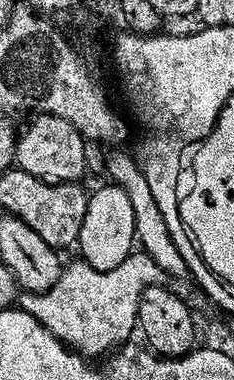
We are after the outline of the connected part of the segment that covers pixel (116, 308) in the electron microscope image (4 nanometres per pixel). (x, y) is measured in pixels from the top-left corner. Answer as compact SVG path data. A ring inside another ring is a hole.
M141 252L131 254L128 260L124 260L124 264L120 264L120 268L116 268L112 272L100 272L86 262L75 260L71 266L69 263L63 269L59 282L51 291L43 294L23 293L20 298L20 306L33 318L40 320L40 324L44 324L44 328L48 328L48 332L52 332L52 336L56 336L56 340L60 340L65 346L70 347L75 354L81 354L87 360L95 360L94 358L102 360L123 349L133 339L130 337L139 329L140 300L144 296L146 287L160 286L163 285L163 282L164 275L162 269L156 264L156 260L152 260Z

